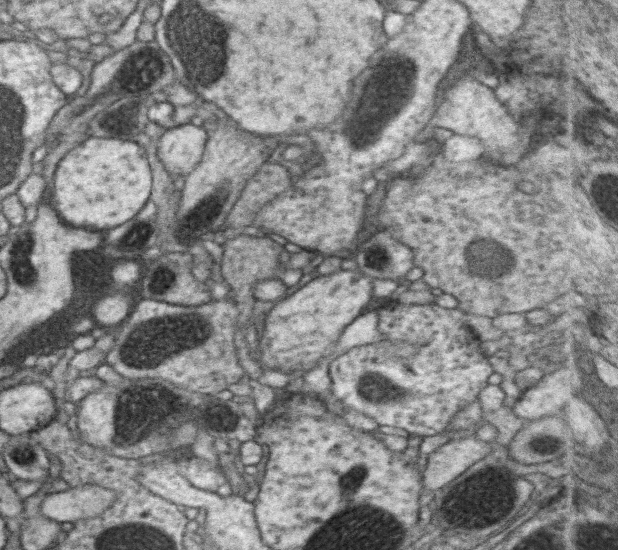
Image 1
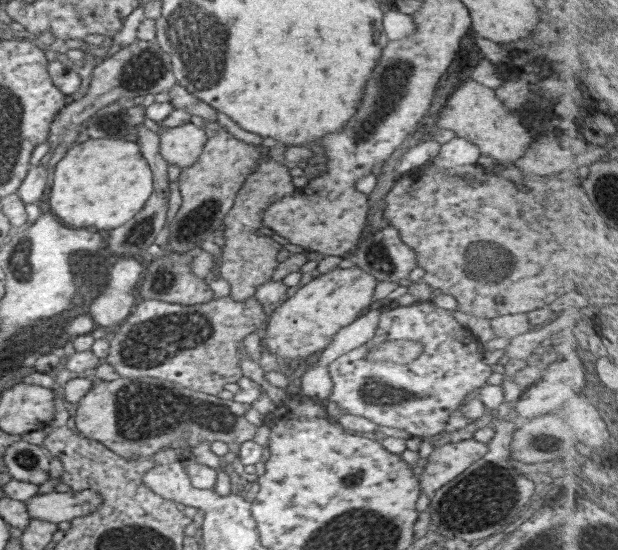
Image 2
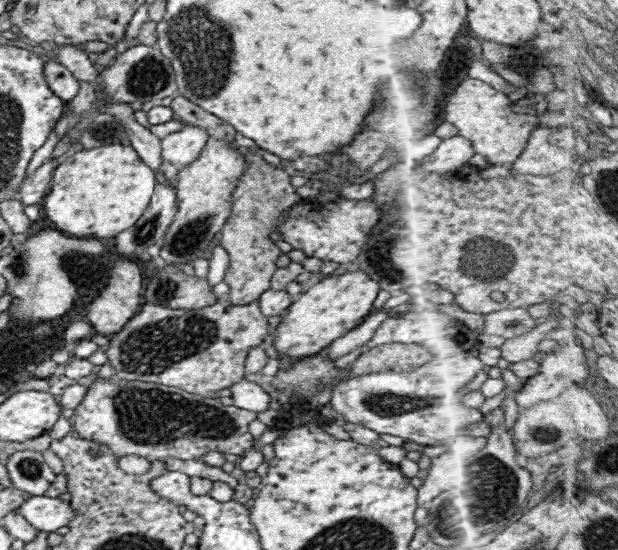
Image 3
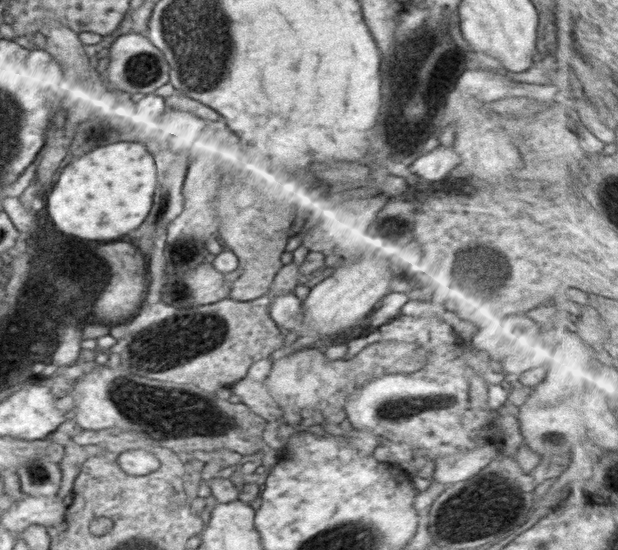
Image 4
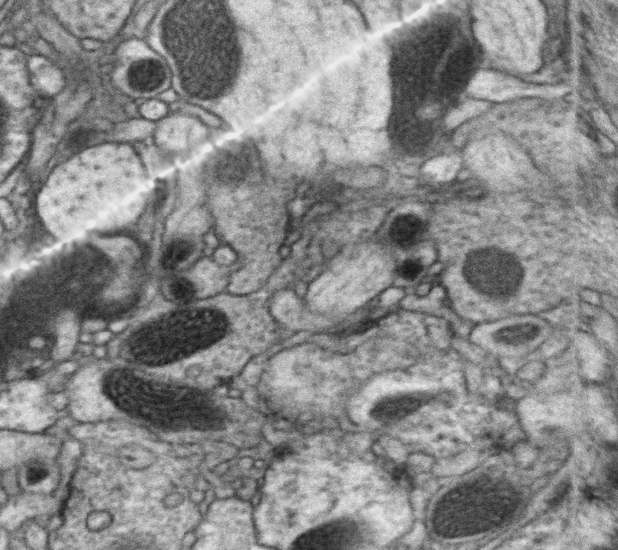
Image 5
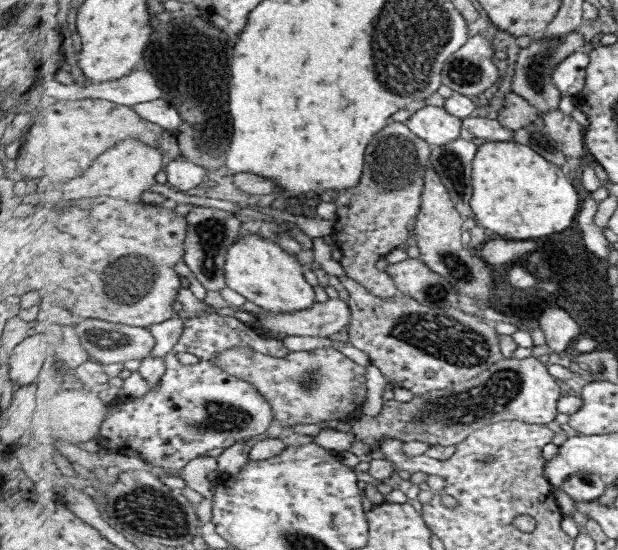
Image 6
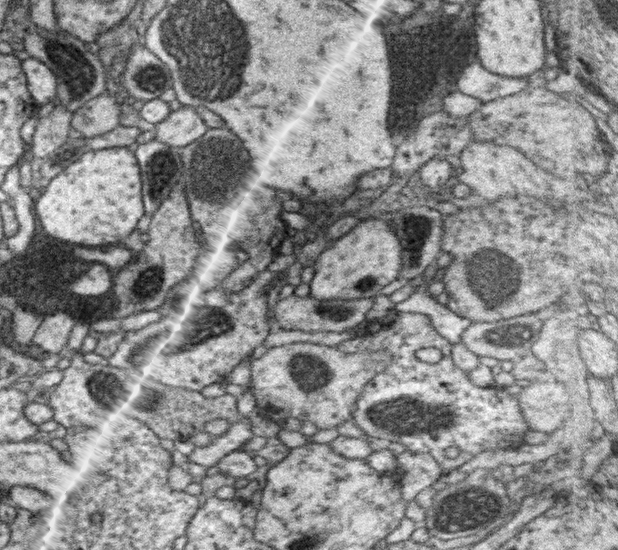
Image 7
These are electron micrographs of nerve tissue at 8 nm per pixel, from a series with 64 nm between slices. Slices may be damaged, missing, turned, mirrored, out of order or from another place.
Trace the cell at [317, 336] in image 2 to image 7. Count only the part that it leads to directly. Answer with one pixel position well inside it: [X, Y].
[360, 264]

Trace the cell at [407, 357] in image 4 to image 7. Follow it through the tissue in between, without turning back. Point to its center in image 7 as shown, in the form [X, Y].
[314, 384]

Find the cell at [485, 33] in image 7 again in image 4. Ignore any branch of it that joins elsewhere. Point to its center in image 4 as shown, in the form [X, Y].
[495, 17]

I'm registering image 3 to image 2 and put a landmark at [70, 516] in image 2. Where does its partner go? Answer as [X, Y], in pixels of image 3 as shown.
[71, 522]

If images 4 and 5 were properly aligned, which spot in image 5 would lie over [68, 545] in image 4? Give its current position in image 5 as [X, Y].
[66, 539]

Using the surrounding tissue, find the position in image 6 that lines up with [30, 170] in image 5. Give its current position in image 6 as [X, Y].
[582, 167]

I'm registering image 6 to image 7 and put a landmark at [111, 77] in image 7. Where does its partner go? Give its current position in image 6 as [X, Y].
[502, 71]

